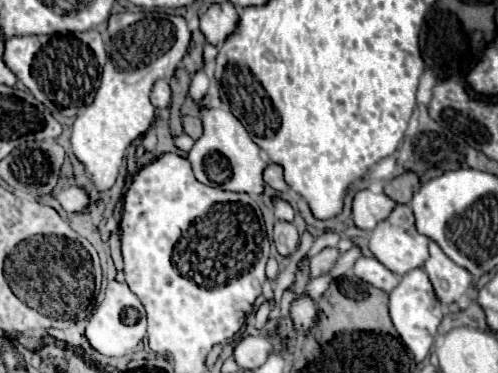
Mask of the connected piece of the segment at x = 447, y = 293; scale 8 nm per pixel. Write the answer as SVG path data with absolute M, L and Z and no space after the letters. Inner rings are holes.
M429 242L429 260L425 262L425 270L443 306L457 302L471 286L473 276L465 268L457 266L451 258L447 258L435 242Z

